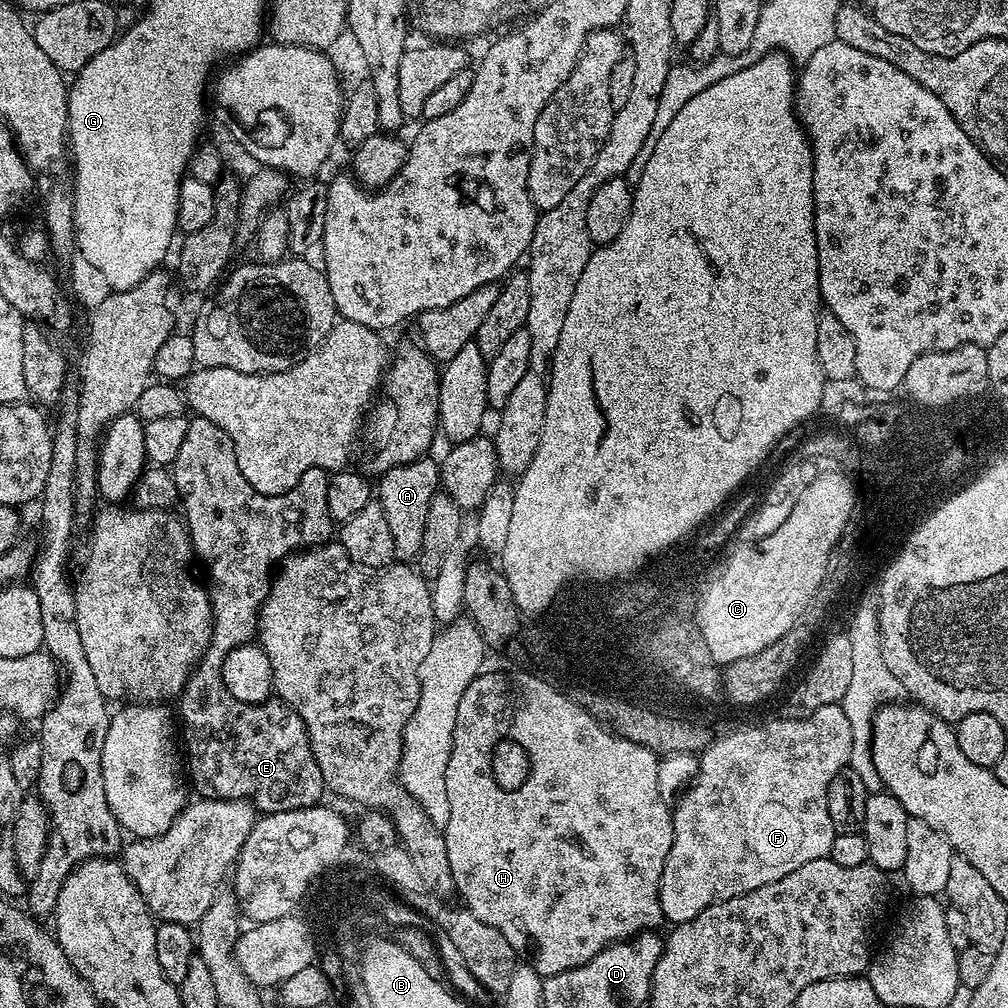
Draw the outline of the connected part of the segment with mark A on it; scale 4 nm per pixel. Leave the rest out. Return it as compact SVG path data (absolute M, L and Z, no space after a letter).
M421 458L391 468L378 480L378 503L386 514L390 535L394 538L394 554L400 562L412 562L422 550L422 533L426 531L426 514L430 510L430 498L440 488L440 465L432 458Z

